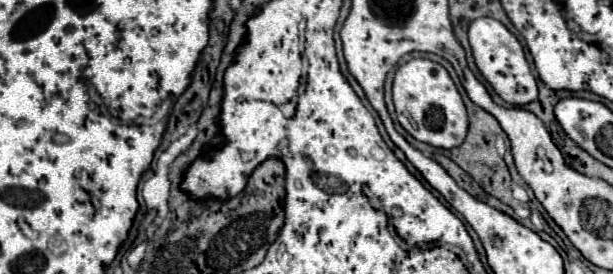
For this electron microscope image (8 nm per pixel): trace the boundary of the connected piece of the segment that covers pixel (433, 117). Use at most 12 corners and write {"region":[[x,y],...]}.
{"region":[[427,58],[397,68],[399,124],[457,148],[467,110],[449,72]]}

